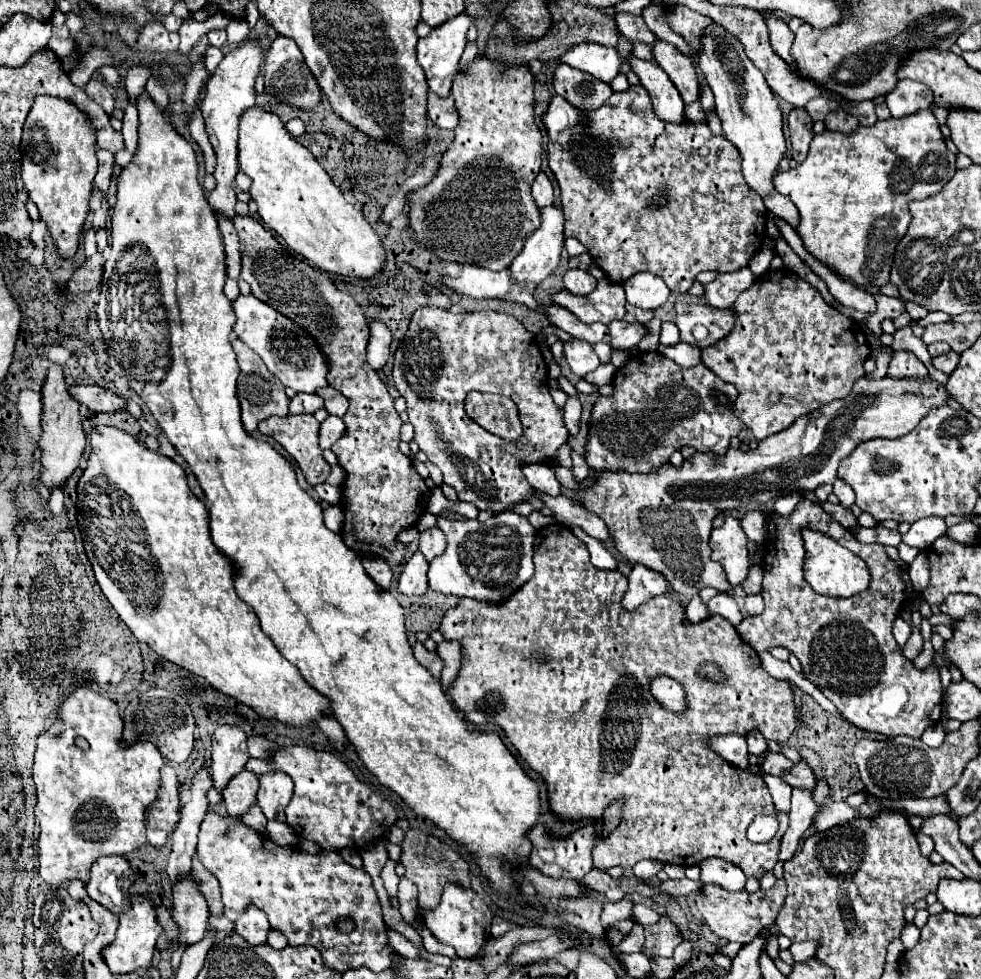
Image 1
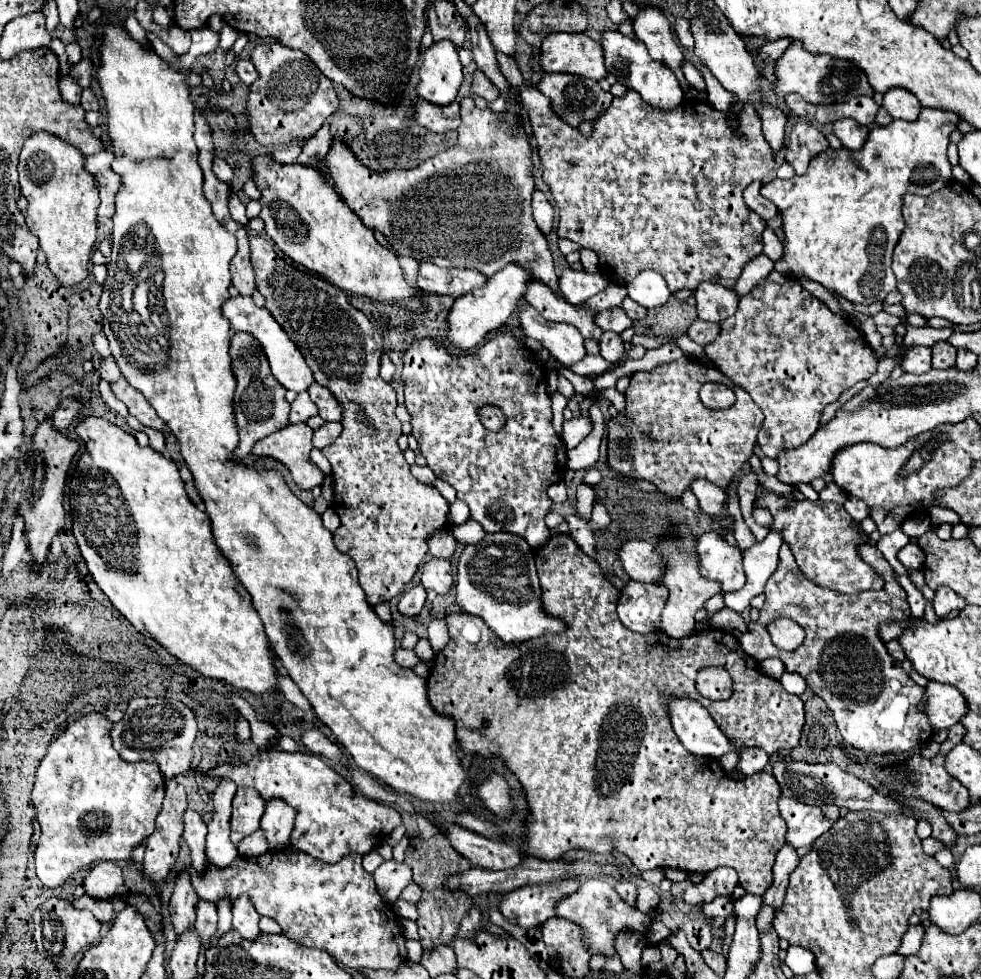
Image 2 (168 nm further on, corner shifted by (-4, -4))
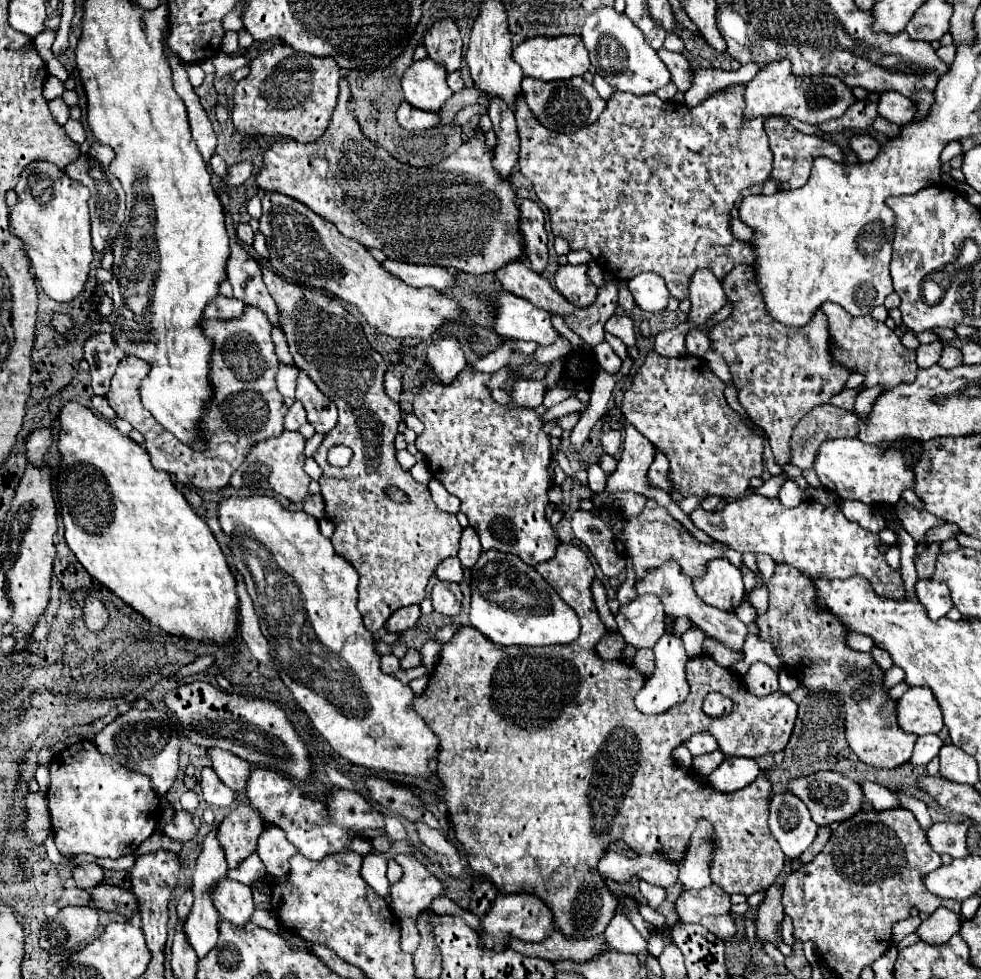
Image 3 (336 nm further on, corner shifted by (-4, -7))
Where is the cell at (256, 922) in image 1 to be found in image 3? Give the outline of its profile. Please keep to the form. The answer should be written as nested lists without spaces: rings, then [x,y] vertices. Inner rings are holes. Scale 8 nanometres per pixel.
[[[227,877],[217,881],[213,901],[219,915],[233,925],[245,925],[247,921],[251,921],[251,915],[255,911],[251,887]]]

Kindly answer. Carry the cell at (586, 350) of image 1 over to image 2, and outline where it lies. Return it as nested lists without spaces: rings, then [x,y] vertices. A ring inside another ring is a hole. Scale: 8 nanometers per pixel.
[[[523,304],[519,310],[519,328],[527,338],[533,338],[563,364],[575,364],[585,356],[583,336],[575,326],[545,320],[533,306]]]

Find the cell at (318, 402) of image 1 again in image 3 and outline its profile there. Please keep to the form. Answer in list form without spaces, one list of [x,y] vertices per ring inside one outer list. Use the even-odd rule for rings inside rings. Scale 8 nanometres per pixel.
[[[295,400],[293,405],[289,407],[285,415],[285,429],[287,431],[297,431],[302,425],[307,423],[307,413],[301,402]]]

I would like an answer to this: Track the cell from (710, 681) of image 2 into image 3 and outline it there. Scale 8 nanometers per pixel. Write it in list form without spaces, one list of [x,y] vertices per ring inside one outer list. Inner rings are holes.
[[[709,693],[703,701],[703,711],[711,717],[721,717],[731,711],[731,699],[725,697],[723,693]]]

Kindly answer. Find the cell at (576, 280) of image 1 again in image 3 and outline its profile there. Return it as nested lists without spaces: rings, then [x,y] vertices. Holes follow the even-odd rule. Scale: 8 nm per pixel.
[[[565,265],[555,273],[557,291],[575,307],[585,307],[595,301],[597,287],[587,277],[587,265]]]

